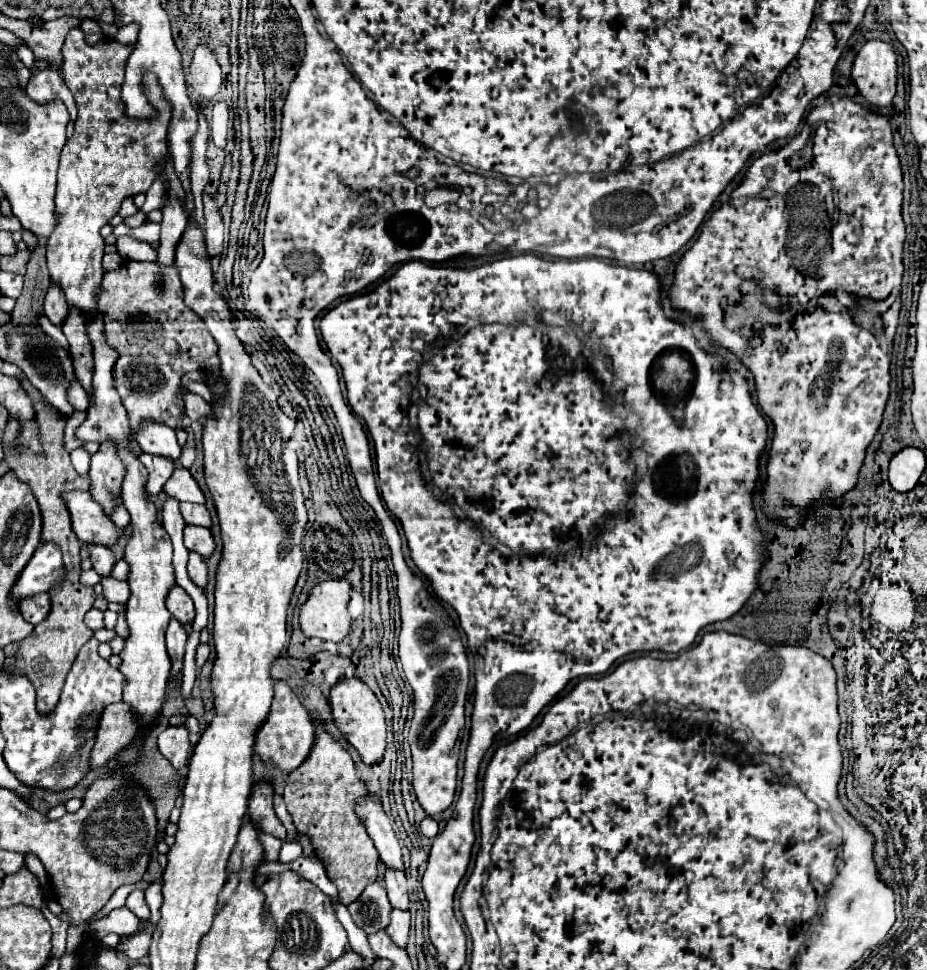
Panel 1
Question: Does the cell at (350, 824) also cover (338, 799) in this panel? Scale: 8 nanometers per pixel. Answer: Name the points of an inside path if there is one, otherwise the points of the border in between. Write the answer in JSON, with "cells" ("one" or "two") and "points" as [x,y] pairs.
{"cells":"one","points":[[348,811]]}

